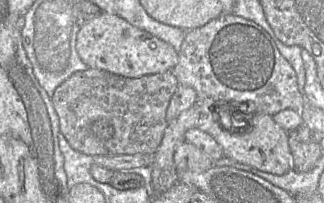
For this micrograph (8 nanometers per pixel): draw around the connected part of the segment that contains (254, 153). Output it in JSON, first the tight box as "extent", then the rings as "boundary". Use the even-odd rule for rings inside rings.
{"extent":[197,109,293,175],"boundary":[[[215,109],[213,111],[209,111],[209,113],[202,113],[198,123],[197,128],[202,130],[203,132],[208,133],[211,135],[217,143],[222,147],[224,155],[237,161],[242,164],[250,165],[258,170],[276,174],[276,175],[283,175],[287,173],[289,170],[293,168],[292,164],[292,154],[289,147],[288,142],[288,132],[284,130],[282,127],[280,127],[273,119],[271,115],[265,114],[265,113],[254,113],[250,116],[250,119],[247,119],[247,115],[243,115],[248,122],[237,122],[235,124],[231,124],[230,126],[233,127],[242,127],[241,130],[235,130],[236,132],[242,131],[243,133],[234,133],[228,131],[223,124],[221,123],[218,115],[218,109]]]}

